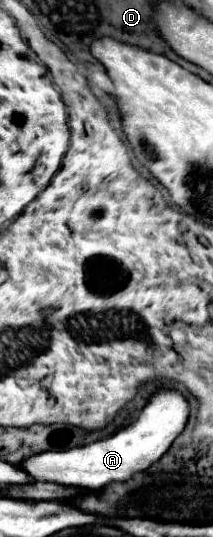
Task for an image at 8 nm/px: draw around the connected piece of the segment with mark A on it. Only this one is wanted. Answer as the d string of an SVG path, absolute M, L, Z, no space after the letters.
M163 389L149 399L149 403L145 405L139 419L133 425L117 431L113 437L95 441L91 445L75 447L69 451L39 453L23 461L21 467L27 473L31 473L31 477L35 477L37 481L53 481L61 485L103 489L103 485L111 481L127 481L131 479L133 473L145 471L155 461L159 461L161 455L171 447L175 437L183 431L187 417L189 417L189 403L185 401L185 397L177 391Z

